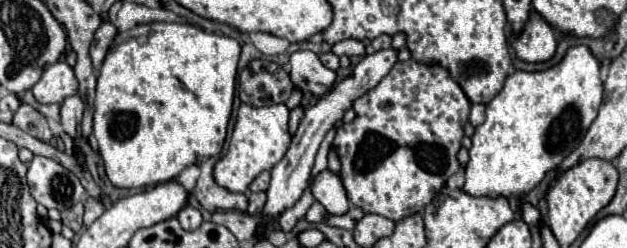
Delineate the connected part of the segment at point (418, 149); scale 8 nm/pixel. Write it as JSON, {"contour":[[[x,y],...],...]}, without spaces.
{"contour":[[[413,58],[397,62],[375,88],[353,102],[355,120],[339,126],[331,144],[341,160],[341,180],[349,202],[363,212],[379,214],[395,222],[419,214],[445,186],[445,180],[461,168],[457,152],[461,148],[461,138],[465,136],[463,126],[469,120],[469,108],[469,98],[449,76],[447,68],[439,64],[421,64]]]}

